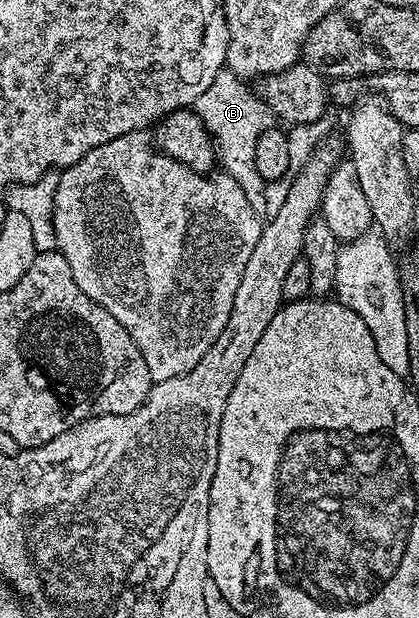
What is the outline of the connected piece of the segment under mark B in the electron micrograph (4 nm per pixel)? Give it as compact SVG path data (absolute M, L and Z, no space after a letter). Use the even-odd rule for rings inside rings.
M224 68L216 74L216 79L212 80L207 91L194 102L192 109L200 116L201 122L214 139L216 154L223 171L240 184L252 210L262 216L269 211L266 198L268 186L256 170L256 143L263 132L273 127L274 117L257 93L251 89L249 91L247 86L249 85L243 79Z

